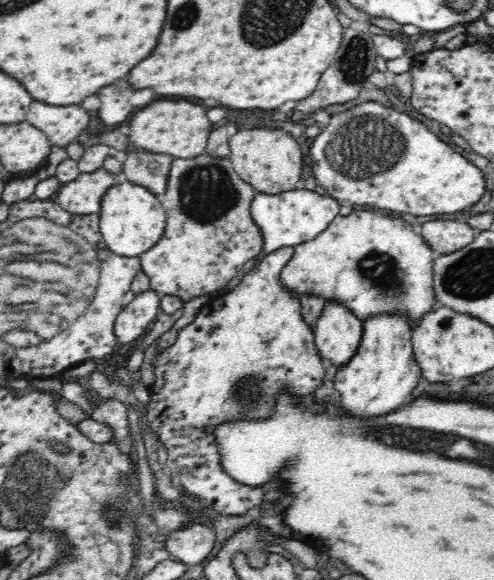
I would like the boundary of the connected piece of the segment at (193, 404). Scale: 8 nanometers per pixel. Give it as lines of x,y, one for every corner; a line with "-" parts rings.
293,246
278,248
275,252
269,252
269,254
261,256
256,266
242,276
237,286
216,298
212,298
210,302
205,303
200,308
200,313
196,316
196,319
189,324
188,327
178,332
178,337
174,345
162,350
158,354
158,357
154,359
156,378
154,383
148,387
150,402
145,410
147,419
151,422
153,435
156,436
156,438
163,443
163,447
167,449
167,459
164,467
172,479
177,480
181,484
185,492
189,492
189,494
193,496
200,496
201,501
209,508
211,513
217,512
227,516
241,516
248,510
251,510
253,506
257,506
262,500
265,500
265,491
262,490
262,488
248,488
236,482
223,471
223,467
221,467
221,463
219,463
220,455
218,454
218,446
216,446
215,443
214,429
218,425
221,425
222,422
231,421
232,419
255,419
269,416
269,414
271,414
271,408
273,408
273,404
275,404
275,394
279,392
279,388
289,388
291,394
299,394
297,398
303,398
303,400
305,400
305,398
311,398
317,386
323,382
323,376
325,376
326,361
323,360
316,347
312,327
309,326
302,317
300,295
284,286
280,279
283,268
286,267
289,259
293,256

